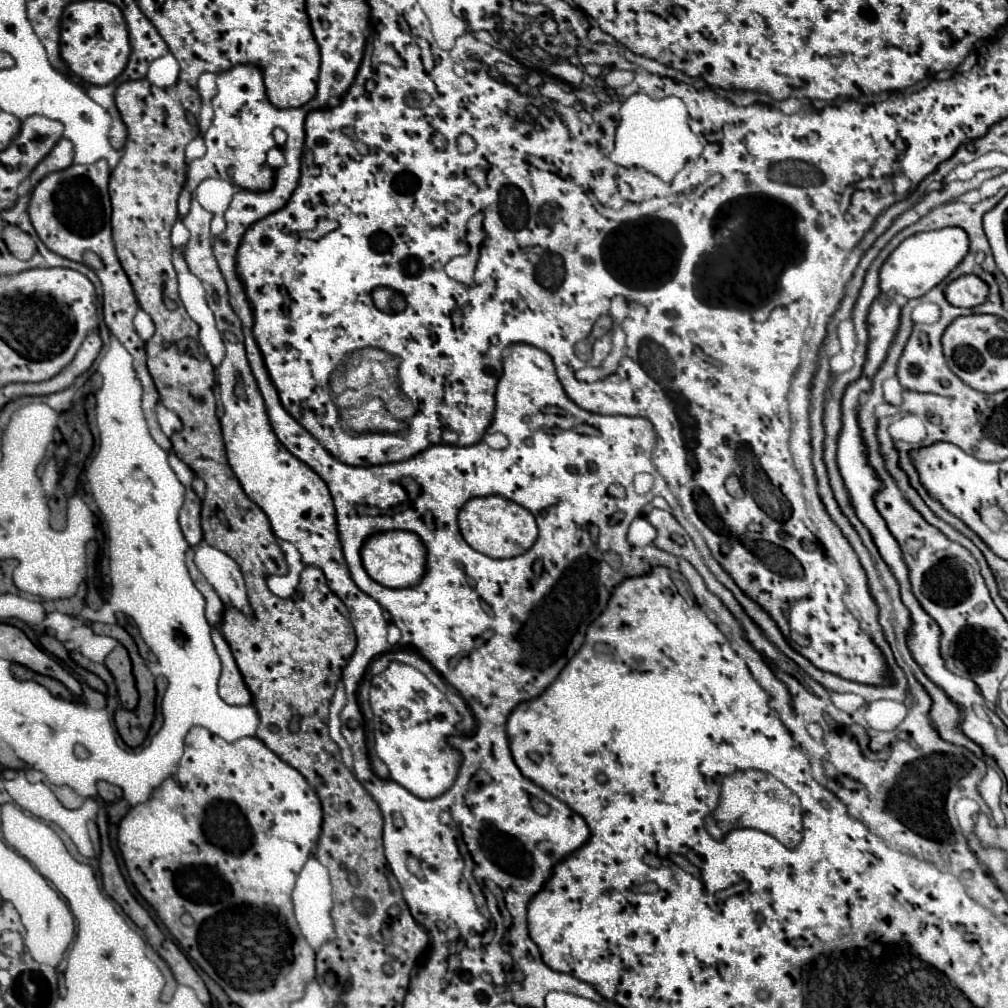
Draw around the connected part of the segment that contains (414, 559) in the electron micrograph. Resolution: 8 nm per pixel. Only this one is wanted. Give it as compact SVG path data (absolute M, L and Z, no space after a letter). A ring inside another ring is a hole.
M386 530L368 536L360 550L360 556L368 576L386 588L416 586L416 582L420 582L426 570L426 548L420 536L408 530Z

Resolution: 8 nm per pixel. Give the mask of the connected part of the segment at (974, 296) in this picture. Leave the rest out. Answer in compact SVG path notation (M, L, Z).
M964 276L964 278L956 278L952 280L946 290L944 296L948 298L948 302L952 306L962 306L962 308L974 308L978 304L982 304L988 296L988 286L976 278L976 276Z

